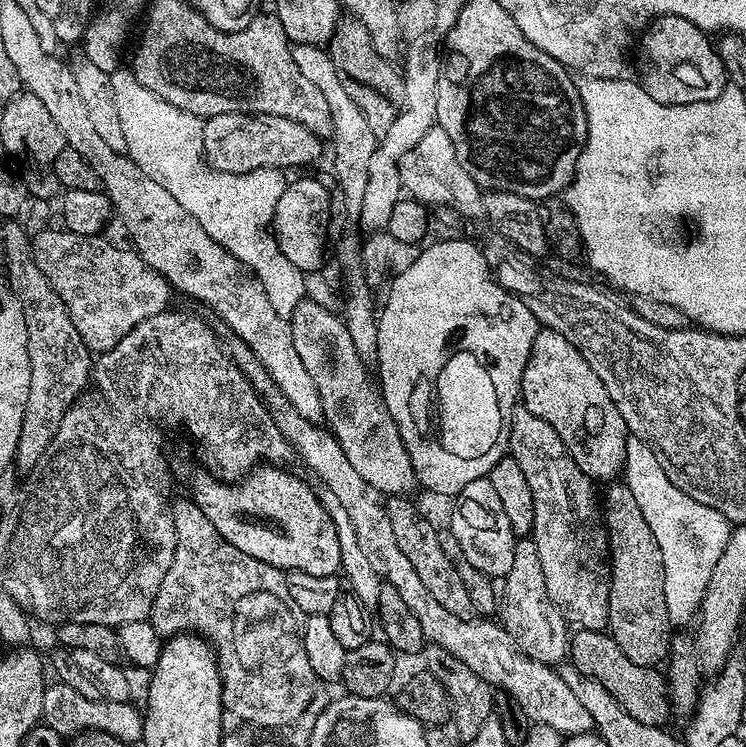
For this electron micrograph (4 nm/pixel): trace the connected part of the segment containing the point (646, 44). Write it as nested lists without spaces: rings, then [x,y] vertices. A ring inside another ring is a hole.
[[[657,16],[647,28],[644,29],[638,40],[638,56],[640,52],[639,84],[644,87],[646,94],[654,98],[654,102],[663,104],[694,104],[710,102],[722,94],[722,90],[729,83],[724,63],[717,52],[715,43],[710,39],[709,33],[703,32],[694,22],[677,16]]]

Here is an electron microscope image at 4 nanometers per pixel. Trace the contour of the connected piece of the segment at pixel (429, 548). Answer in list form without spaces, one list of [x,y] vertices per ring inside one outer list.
[[[390,496],[386,503],[388,513],[394,518],[390,518],[390,526],[394,526],[394,538],[398,542],[402,554],[410,561],[410,566],[414,566],[414,571],[418,573],[418,578],[422,578],[422,586],[434,598],[434,602],[439,602],[441,606],[446,606],[450,614],[463,616],[465,618],[473,615],[474,609],[470,602],[470,594],[466,594],[466,586],[462,583],[462,578],[454,566],[446,558],[442,550],[442,542],[438,542],[438,528],[434,526],[414,505],[411,504],[408,496]]]

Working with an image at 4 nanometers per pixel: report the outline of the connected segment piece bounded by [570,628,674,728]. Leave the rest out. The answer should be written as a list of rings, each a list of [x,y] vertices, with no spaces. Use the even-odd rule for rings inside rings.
[[[585,628],[573,631],[570,636],[570,663],[583,676],[597,680],[620,703],[622,710],[626,710],[630,718],[638,718],[642,726],[664,728],[668,715],[673,715],[665,673],[659,667],[647,668],[630,662],[630,658],[622,654],[618,642],[614,642],[607,631],[595,632]]]

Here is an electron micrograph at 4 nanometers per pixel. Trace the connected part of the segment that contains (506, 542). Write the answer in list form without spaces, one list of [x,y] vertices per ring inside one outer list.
[[[487,476],[470,482],[470,486],[462,489],[454,498],[456,509],[452,512],[450,531],[458,538],[458,546],[462,546],[462,554],[466,554],[466,562],[474,566],[474,570],[482,570],[482,574],[493,578],[503,578],[514,562],[514,546],[517,537],[510,530],[510,522],[506,518],[506,510],[502,510],[502,501],[490,486]]]

